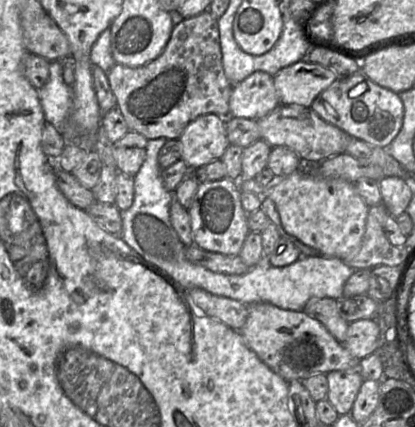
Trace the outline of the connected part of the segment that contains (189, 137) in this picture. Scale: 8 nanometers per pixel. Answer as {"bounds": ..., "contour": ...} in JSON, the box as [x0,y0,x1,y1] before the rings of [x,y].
{"bounds":[178,113,230,168],"contour":[[[213,113],[200,115],[191,121],[178,140],[181,159],[195,168],[220,160],[230,145],[225,118]]]}

